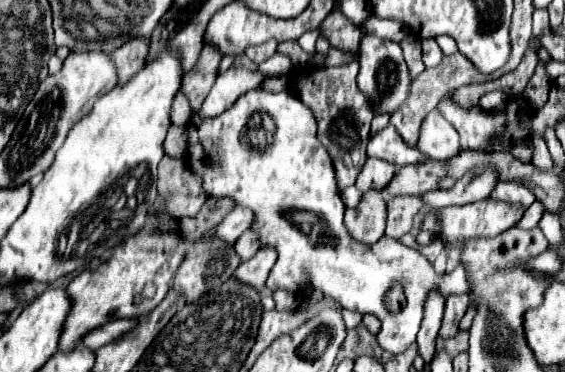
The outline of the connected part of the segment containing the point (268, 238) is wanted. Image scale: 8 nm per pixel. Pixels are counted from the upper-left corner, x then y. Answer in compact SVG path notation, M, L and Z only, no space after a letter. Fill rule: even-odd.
M264 89L248 91L234 103L232 109L212 119L200 119L198 113L194 113L192 123L188 125L188 165L194 173L202 175L204 189L210 197L228 195L236 199L236 205L250 207L256 213L252 231L260 235L262 245L272 245L278 249L278 261L266 279L266 287L270 291L302 289L306 279L312 281L314 289L336 299L344 309L376 315L382 323L382 329L378 333L378 343L388 353L402 353L406 351L406 347L412 345L412 341L416 341L424 315L426 295L430 295L430 291L438 291L442 297L448 297L450 293L470 291L466 283L466 271L460 265L452 273L438 275L432 269L432 265L426 259L422 259L418 251L402 245L396 239L382 237L374 245L364 245L350 237L342 221L346 207L336 187L332 159L328 151L322 147L320 139L316 137L316 119L312 111L292 91L282 91L282 93L270 93ZM250 115L266 115L266 119L274 123L274 143L270 143L266 151L250 151L250 147L242 143L242 131L246 131L246 123L250 123ZM394 283L400 283L406 295L406 305L398 313L388 311L384 301L386 293L392 289Z

